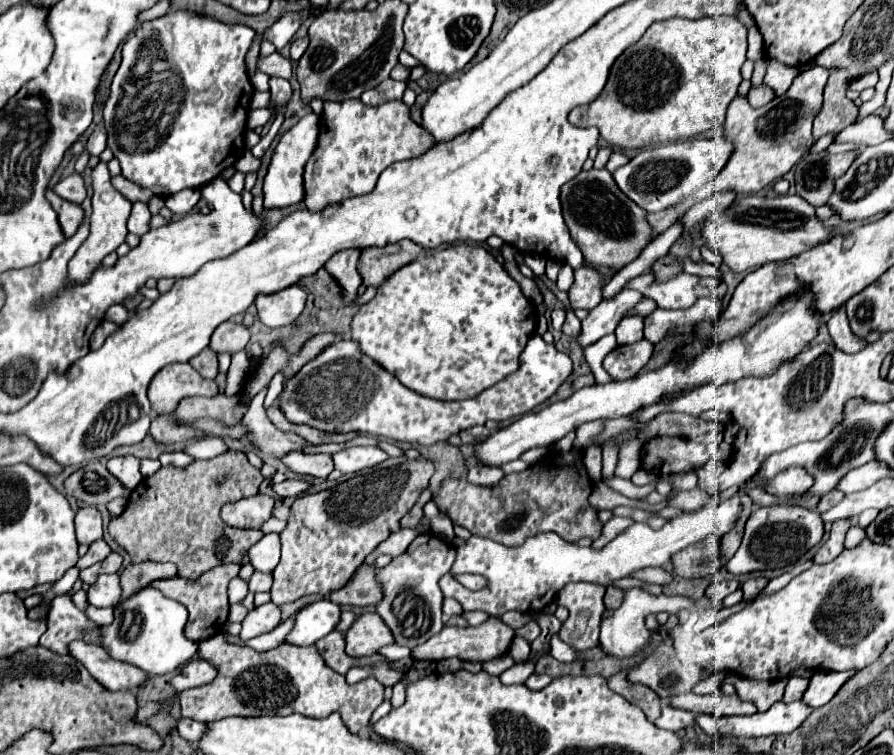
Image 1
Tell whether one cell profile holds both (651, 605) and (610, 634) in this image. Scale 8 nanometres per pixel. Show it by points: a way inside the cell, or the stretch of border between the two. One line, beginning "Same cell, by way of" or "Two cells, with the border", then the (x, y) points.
Same cell, by way of (630, 616)

